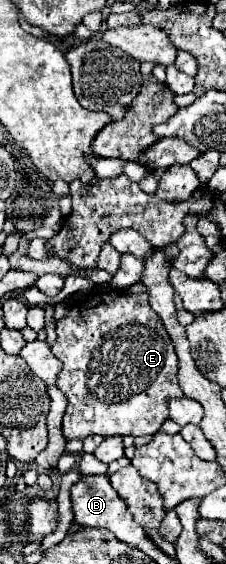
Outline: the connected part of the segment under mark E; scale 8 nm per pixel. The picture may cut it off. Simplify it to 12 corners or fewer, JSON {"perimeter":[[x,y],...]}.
{"perimeter":[[147,292],[57,322],[63,436],[155,434],[183,396]]}

